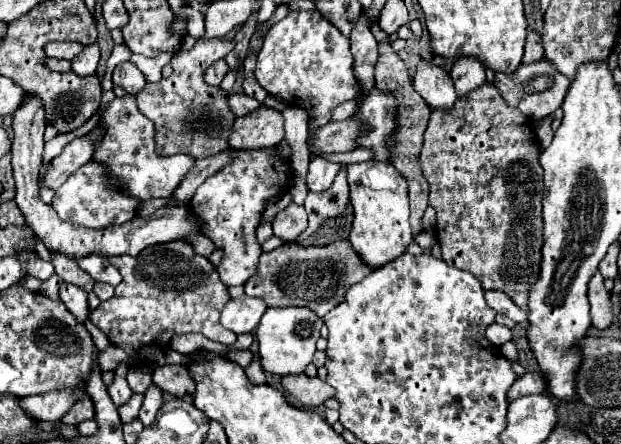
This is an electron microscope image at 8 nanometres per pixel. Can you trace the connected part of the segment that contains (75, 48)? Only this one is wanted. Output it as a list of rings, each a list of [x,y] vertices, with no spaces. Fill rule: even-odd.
[[[48,43],[44,49],[46,49],[46,55],[48,57],[56,57],[56,59],[74,59],[76,55],[80,55],[80,51],[84,51],[86,45],[82,43]]]

